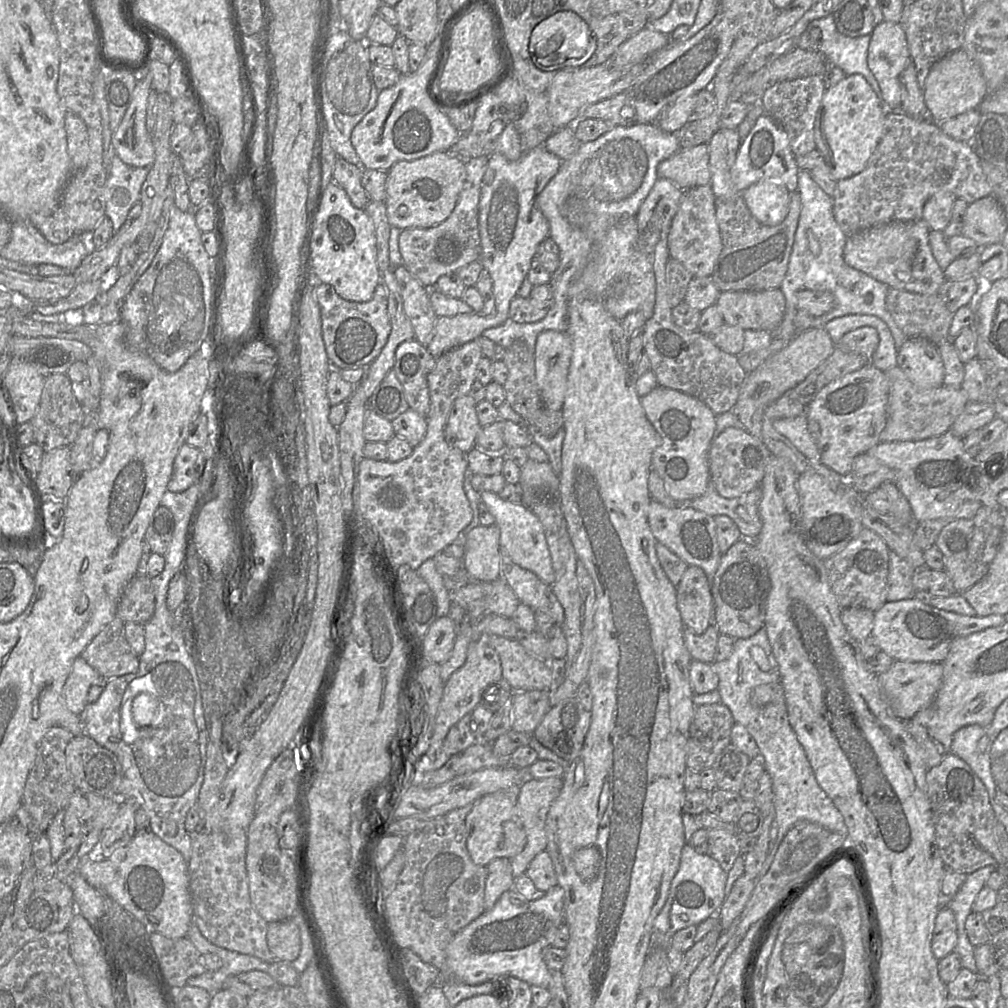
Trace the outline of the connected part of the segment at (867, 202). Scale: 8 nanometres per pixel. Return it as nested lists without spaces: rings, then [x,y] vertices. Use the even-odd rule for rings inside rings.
[[[887,111],[881,139],[866,168],[836,183],[834,218],[846,235],[891,221],[917,221],[923,218],[925,202],[937,192],[950,192],[968,204],[992,194],[972,143],[949,137],[931,119]]]

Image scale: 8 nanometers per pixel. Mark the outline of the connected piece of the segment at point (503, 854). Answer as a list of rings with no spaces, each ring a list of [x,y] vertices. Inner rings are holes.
[[[518,790],[497,791],[481,797],[465,819],[466,846],[472,861],[486,867],[495,858],[511,859],[525,847],[527,838],[517,809]]]

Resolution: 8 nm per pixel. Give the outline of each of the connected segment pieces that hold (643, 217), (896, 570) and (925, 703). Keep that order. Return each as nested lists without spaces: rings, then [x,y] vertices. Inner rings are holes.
[[[658,178],[636,215],[639,251],[653,255],[659,241],[667,239],[681,195],[682,189],[672,181]]]
[[[889,551],[888,591],[886,601],[898,601],[912,598],[914,588],[912,577],[916,569],[901,559],[895,552]]]
[[[894,661],[890,668],[878,677],[893,714],[902,721],[908,721],[933,704],[942,684],[943,666],[936,662]]]

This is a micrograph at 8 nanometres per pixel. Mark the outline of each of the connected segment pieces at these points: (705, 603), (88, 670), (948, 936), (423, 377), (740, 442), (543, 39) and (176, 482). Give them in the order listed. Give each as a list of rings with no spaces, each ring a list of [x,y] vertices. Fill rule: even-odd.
[[[688,566],[675,588],[684,628],[703,634],[714,622],[714,600],[706,574],[697,566]]]
[[[81,656],[72,665],[71,672],[65,682],[63,695],[69,711],[80,715],[87,705],[87,695],[90,687],[101,676]]]
[[[943,907],[936,917],[932,934],[931,949],[937,960],[940,960],[953,952],[957,945],[956,919],[948,907]]]
[[[415,338],[402,342],[396,349],[393,370],[403,387],[409,408],[427,416],[430,407],[428,375],[436,358]]]
[[[728,427],[723,430],[710,445],[708,452],[710,481],[722,497],[727,499],[739,497],[744,493],[760,487],[770,455],[772,454],[762,439],[753,437],[745,429]]]
[[[559,11],[541,21],[532,31],[528,51],[535,65],[577,66],[583,63],[583,57],[592,37],[588,24],[572,11]]]
[[[186,443],[182,445],[174,460],[172,475],[167,485],[168,491],[183,492],[196,482],[200,455],[201,449]]]

